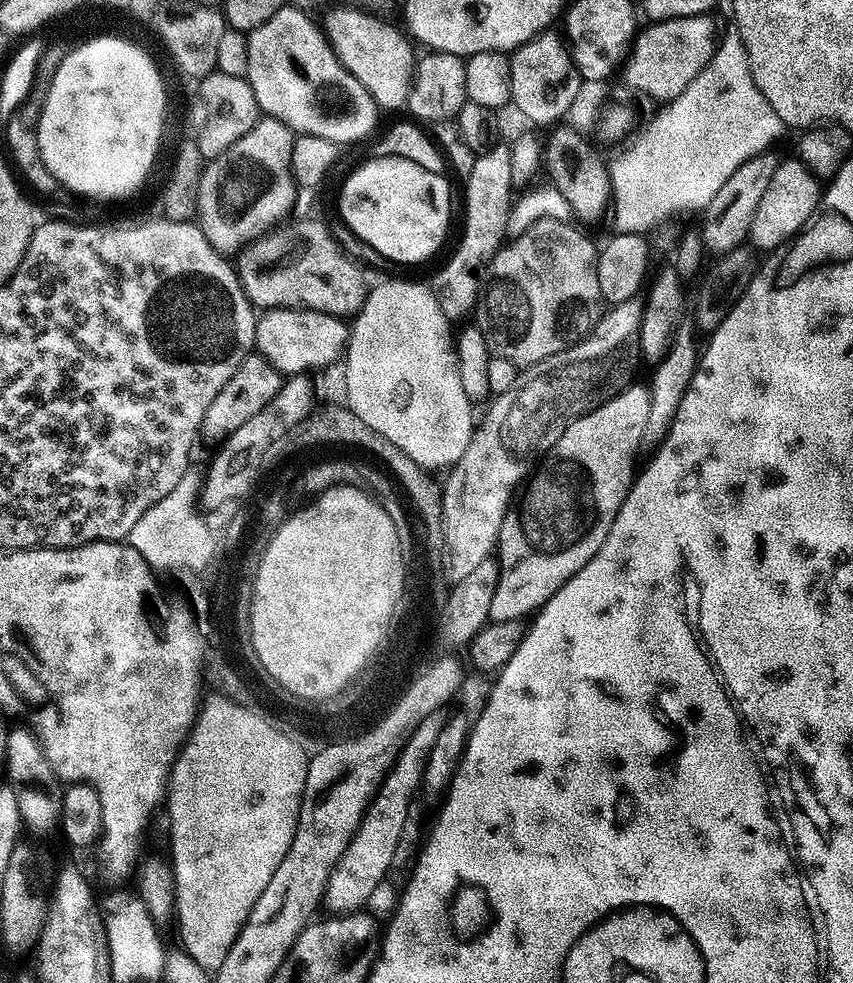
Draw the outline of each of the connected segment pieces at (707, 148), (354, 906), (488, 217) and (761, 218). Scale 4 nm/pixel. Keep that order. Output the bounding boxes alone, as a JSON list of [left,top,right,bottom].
[[610,30,786,234],[323,711,446,914],[430,146,514,322],[747,159,822,254]]

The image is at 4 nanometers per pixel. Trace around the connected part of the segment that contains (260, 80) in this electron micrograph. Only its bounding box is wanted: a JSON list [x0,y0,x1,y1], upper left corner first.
[247,6,376,146]

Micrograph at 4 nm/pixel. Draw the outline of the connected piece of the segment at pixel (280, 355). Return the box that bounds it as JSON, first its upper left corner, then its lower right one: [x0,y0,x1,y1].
[255,308,350,377]

